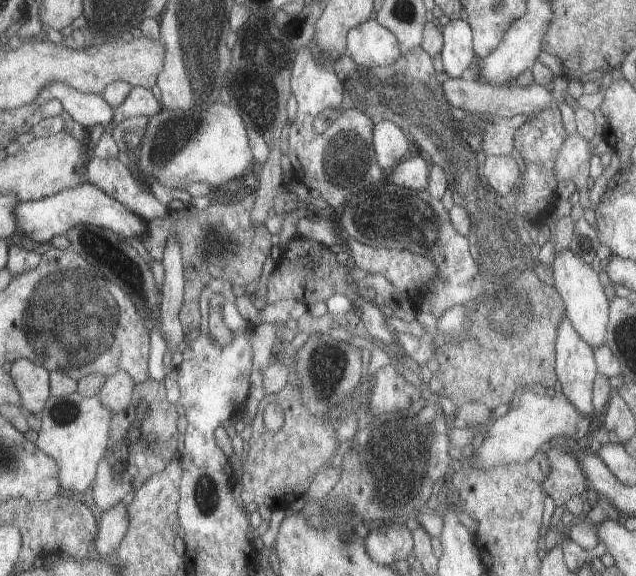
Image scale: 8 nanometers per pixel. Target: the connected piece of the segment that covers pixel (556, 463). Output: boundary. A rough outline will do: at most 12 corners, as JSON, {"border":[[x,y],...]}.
{"border":[[560,447],[546,449],[546,497],[564,505],[586,487],[580,459]]}

